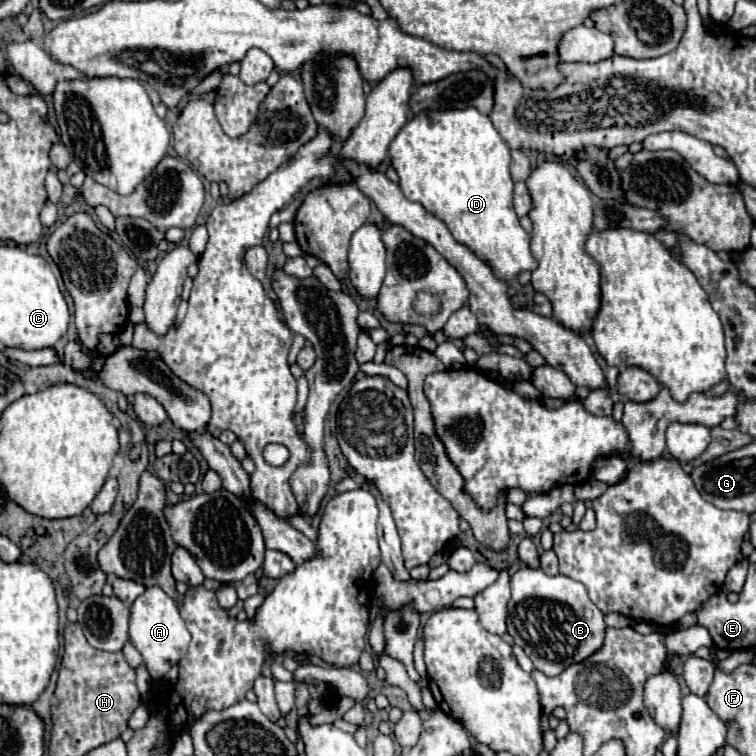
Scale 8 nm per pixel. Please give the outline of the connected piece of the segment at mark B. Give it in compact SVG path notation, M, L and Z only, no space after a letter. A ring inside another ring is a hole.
M522 567L510 577L512 597L508 603L508 633L524 649L534 667L544 675L558 675L568 665L584 661L604 639L604 615L590 601L582 583L566 575L546 575L540 569Z

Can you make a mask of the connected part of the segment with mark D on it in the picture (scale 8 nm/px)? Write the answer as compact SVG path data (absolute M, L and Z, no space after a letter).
M426 109L400 129L388 151L404 195L410 201L422 203L432 215L442 219L454 239L486 259L500 279L512 281L520 271L534 271L538 267L538 261L530 253L530 235L520 227L512 207L514 183L508 171L510 147L494 129L488 115L478 113L478 109Z

